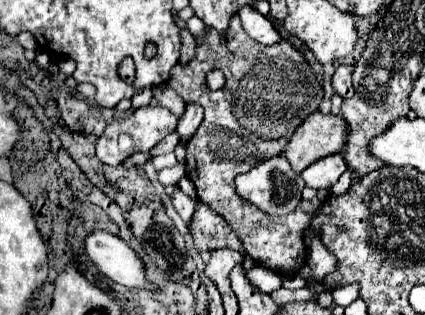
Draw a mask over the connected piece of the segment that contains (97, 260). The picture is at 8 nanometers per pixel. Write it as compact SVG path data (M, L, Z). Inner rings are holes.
M103 230L89 234L85 240L85 254L113 282L129 290L157 290L157 286L145 278L143 260L119 236Z

